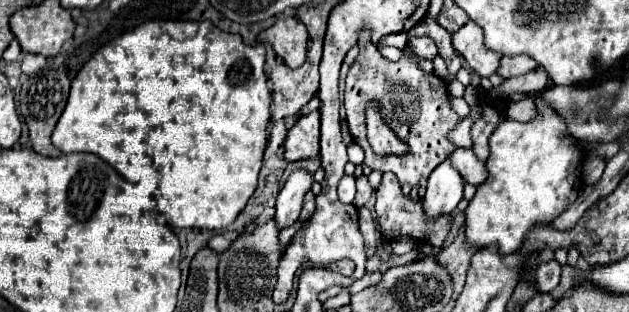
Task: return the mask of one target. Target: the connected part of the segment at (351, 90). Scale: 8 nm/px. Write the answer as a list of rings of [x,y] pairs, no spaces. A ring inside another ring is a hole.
[[[360,38],[358,42],[360,54],[356,62],[352,64],[348,78],[346,78],[346,90],[344,90],[344,106],[346,106],[346,120],[350,126],[350,132],[354,136],[354,142],[358,142],[364,152],[364,164],[372,170],[380,172],[392,172],[398,176],[400,184],[418,186],[422,178],[428,178],[430,172],[448,158],[450,150],[456,146],[446,138],[448,132],[458,124],[460,116],[450,108],[448,104],[448,90],[446,84],[436,74],[422,72],[414,62],[400,60],[378,60],[378,48],[368,40]],[[370,98],[382,98],[382,106],[386,110],[386,120],[390,120],[390,126],[398,130],[400,138],[404,138],[410,144],[408,156],[386,156],[378,158],[370,150],[366,142],[366,116],[364,106]]]

